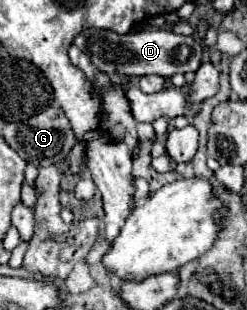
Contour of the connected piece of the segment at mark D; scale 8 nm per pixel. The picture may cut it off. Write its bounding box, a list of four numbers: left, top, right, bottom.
[73,29,201,79]

